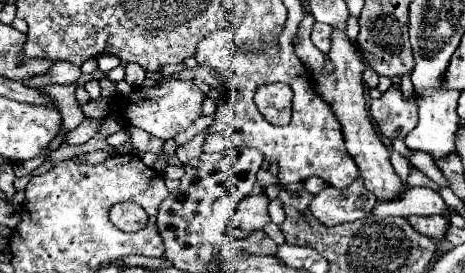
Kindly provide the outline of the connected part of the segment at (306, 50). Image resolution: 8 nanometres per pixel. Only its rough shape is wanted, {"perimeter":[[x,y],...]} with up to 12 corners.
{"perimeter":[[305,16],[295,52],[313,78],[323,74],[325,54],[309,40],[315,20]]}

